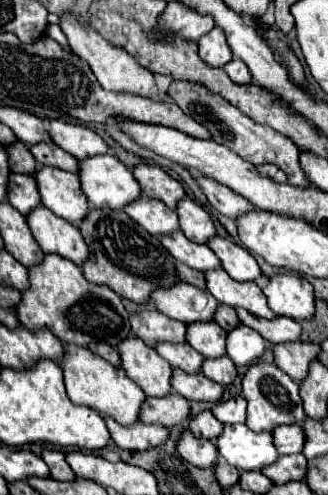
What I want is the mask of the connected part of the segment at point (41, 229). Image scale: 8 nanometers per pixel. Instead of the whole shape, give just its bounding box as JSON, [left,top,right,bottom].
[25,205,89,265]

